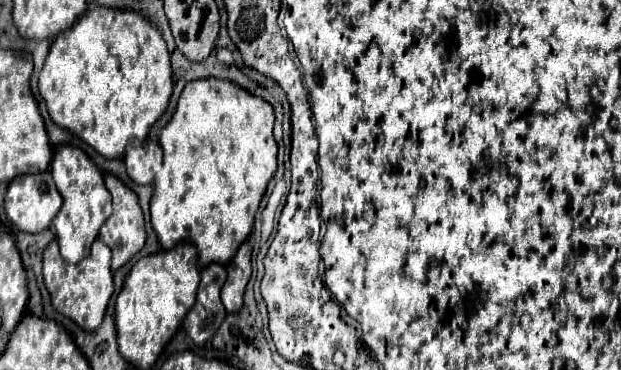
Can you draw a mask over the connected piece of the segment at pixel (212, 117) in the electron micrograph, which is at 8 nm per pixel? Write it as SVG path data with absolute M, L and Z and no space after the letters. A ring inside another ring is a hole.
M203 78L203 80L193 80L193 82L187 82L181 96L179 96L179 102L177 102L177 108L171 116L171 120L167 122L167 126L163 128L159 134L158 140L151 140L151 142L157 142L161 146L161 152L163 152L163 160L161 160L161 168L159 172L155 174L153 182L149 184L153 185L153 196L151 196L151 224L153 224L153 230L161 242L161 246L165 250L169 250L171 246L175 246L177 242L181 240L191 240L191 244L197 246L197 252L199 252L199 260L203 266L211 264L211 262L219 262L219 264L225 264L227 260L231 260L231 256L235 254L235 250L239 248L239 244L251 234L251 228L253 228L253 220L255 220L255 212L259 208L259 200L261 196L265 194L265 188L267 188L267 182L271 180L273 172L277 170L277 142L273 138L273 124L275 124L275 112L273 112L273 106L269 102L265 102L263 98L247 92L245 88L229 82L229 80L221 80L221 78Z

